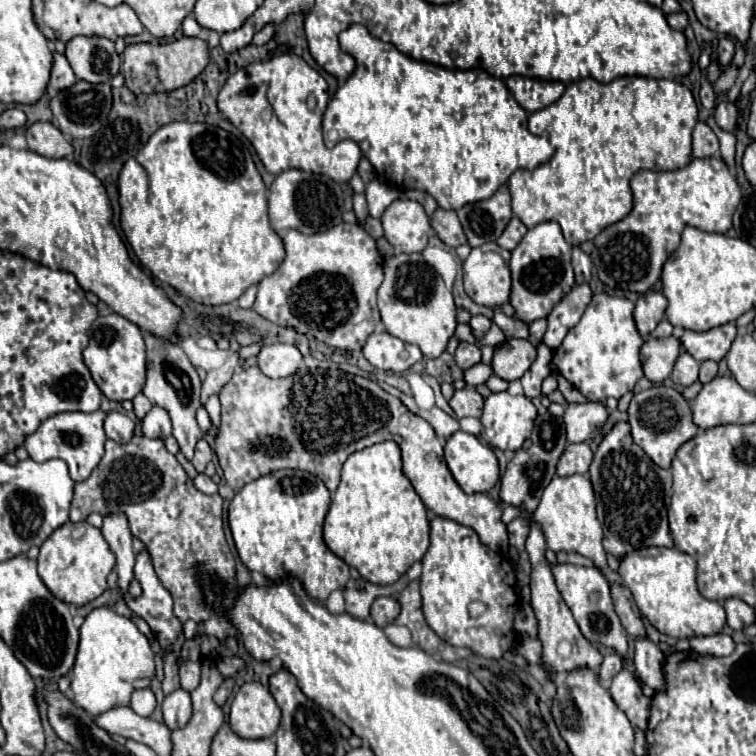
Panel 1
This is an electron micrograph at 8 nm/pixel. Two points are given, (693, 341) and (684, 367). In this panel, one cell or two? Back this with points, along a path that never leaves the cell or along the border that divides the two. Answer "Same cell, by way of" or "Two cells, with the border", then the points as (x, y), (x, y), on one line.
Two cells, with the border (683, 350), (689, 352), (689, 354), (691, 354), (691, 356), (693, 356), (693, 358), (695, 358), (695, 360), (697, 360), (697, 362), (700, 363)

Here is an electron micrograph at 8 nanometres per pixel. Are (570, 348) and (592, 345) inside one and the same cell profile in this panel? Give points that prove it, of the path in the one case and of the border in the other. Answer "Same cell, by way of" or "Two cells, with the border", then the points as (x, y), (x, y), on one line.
Same cell, by way of (579, 342)

